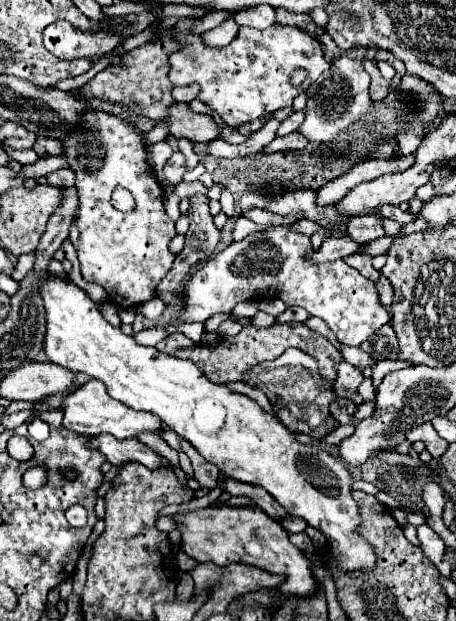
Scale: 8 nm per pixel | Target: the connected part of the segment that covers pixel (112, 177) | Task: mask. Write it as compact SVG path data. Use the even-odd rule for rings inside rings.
M89 112L83 118L83 128L69 132L63 140L63 154L69 160L69 168L75 170L75 186L79 192L79 212L71 224L69 240L77 250L81 264L81 274L87 282L103 286L109 294L109 300L117 308L137 308L147 300L157 296L157 286L171 270L175 254L169 250L171 238L175 232L175 222L167 218L163 210L163 188L155 178L153 168L147 164L145 144L139 138L139 132L127 122L107 112ZM123 186L135 198L135 208L131 212L119 212L111 206L111 192Z

